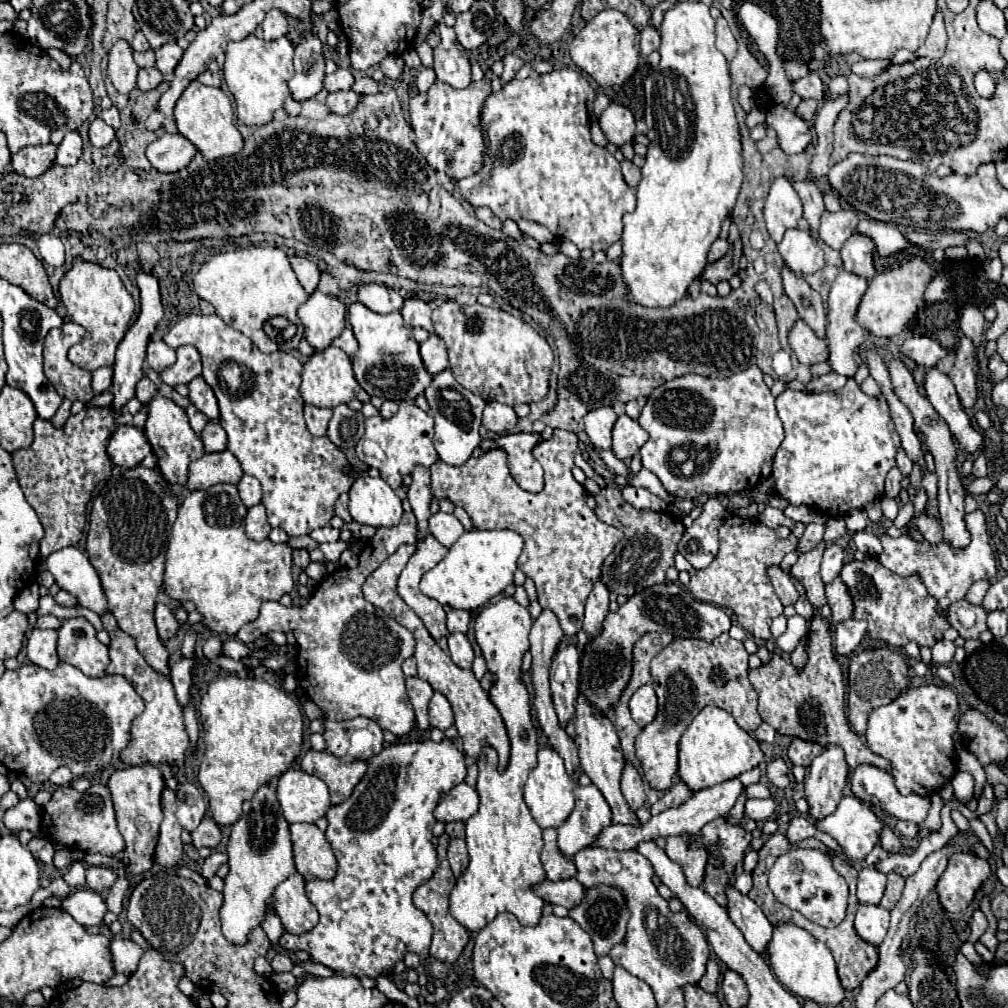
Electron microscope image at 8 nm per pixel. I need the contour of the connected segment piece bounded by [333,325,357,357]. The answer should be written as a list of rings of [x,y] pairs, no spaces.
[[[347,325],[347,327],[343,329],[343,333],[333,341],[333,345],[339,347],[339,349],[343,349],[349,357],[355,355],[355,351],[357,351],[357,339],[355,339],[355,335],[353,335],[353,331],[351,331],[349,325]]]

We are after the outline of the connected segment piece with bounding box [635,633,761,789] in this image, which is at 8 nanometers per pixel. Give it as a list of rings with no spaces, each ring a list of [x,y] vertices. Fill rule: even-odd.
[[[727,633],[707,643],[703,639],[675,639],[651,661],[651,675],[659,699],[659,713],[653,723],[643,727],[637,737],[637,757],[653,789],[669,789],[677,773],[677,743],[693,717],[707,705],[725,709],[735,717],[739,727],[747,733],[761,725],[757,713],[757,693],[747,679],[749,653],[741,641],[731,639]]]

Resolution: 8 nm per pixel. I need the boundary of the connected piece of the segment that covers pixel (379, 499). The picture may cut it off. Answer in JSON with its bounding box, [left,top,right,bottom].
[349,473,403,527]

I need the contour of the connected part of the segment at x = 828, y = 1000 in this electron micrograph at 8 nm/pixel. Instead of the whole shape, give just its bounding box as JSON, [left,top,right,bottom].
[767,923,843,1005]

